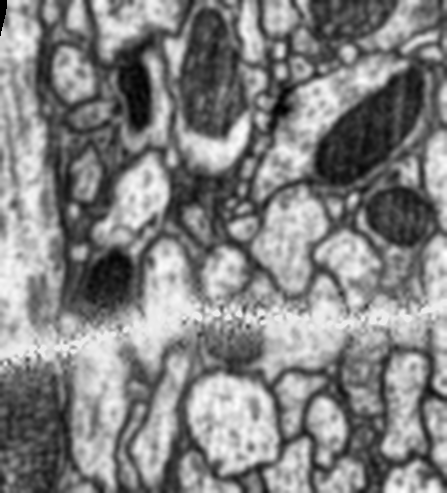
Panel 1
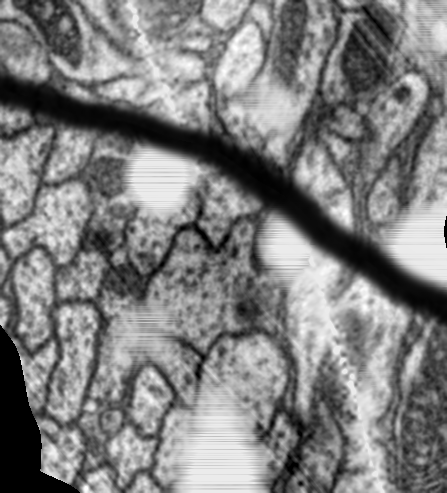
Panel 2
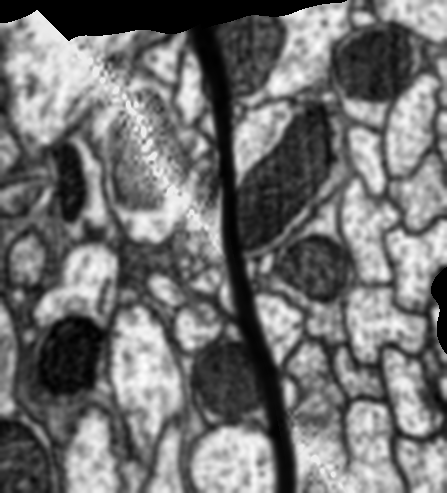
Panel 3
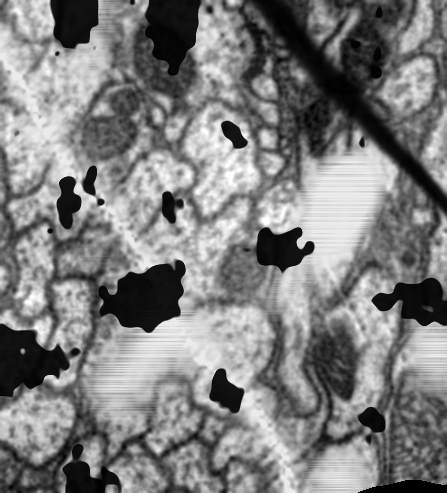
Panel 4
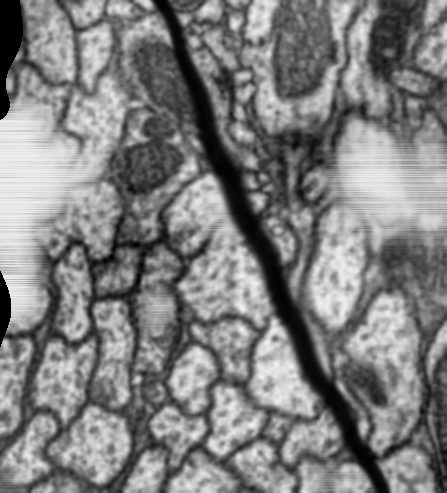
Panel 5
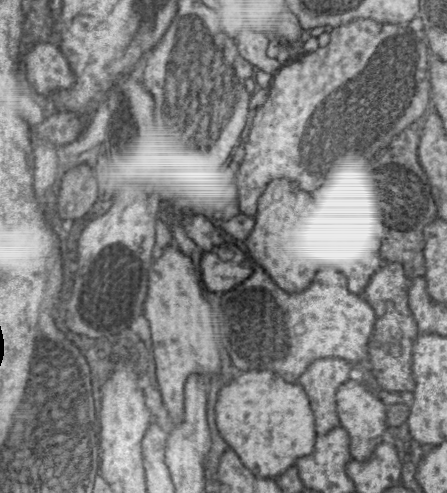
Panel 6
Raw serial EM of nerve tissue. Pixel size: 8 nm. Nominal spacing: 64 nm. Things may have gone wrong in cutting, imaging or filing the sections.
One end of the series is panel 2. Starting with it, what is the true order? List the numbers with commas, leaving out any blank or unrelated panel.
2, 4, 5, 1, 3, 6

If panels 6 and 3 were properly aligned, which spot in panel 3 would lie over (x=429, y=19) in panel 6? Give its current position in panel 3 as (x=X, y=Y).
(x=342, y=88)

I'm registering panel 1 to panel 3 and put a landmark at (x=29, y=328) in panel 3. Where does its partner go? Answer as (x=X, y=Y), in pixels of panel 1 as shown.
(x=77, y=251)

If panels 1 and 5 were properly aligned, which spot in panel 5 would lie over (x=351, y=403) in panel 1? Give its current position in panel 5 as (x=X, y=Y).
(x=163, y=356)

